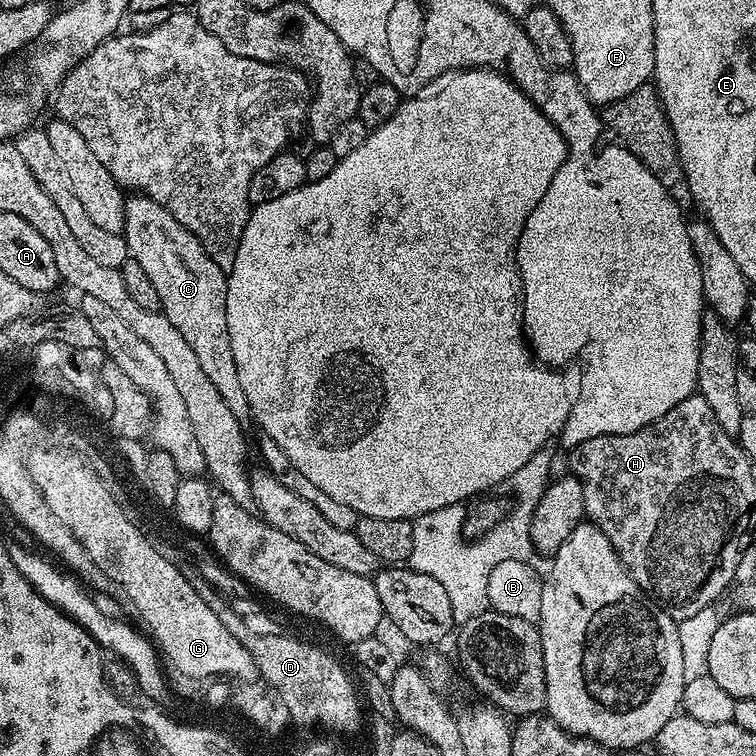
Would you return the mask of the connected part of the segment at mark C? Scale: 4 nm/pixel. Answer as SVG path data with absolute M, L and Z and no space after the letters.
M148 197L127 199L122 235L127 242L129 257L149 275L158 293L161 311L194 348L202 370L223 400L234 410L239 409L244 404L244 395L226 323L227 273L206 254L196 235L190 234L165 207Z

